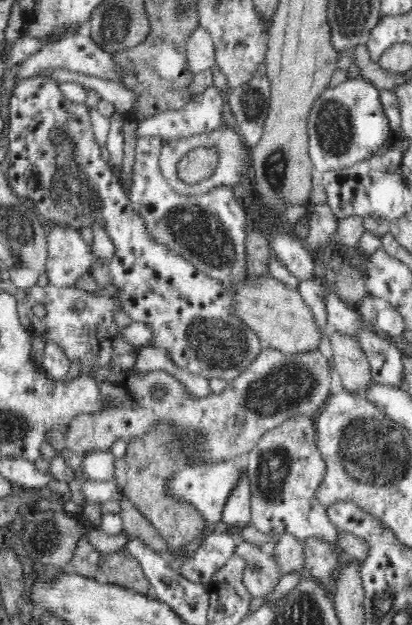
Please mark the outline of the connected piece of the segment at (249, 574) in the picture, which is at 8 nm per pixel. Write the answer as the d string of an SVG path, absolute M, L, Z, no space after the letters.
M244 540L238 541L234 553L246 561L242 582L250 591L250 596L264 597L273 592L281 578L276 559L264 554L258 545Z

